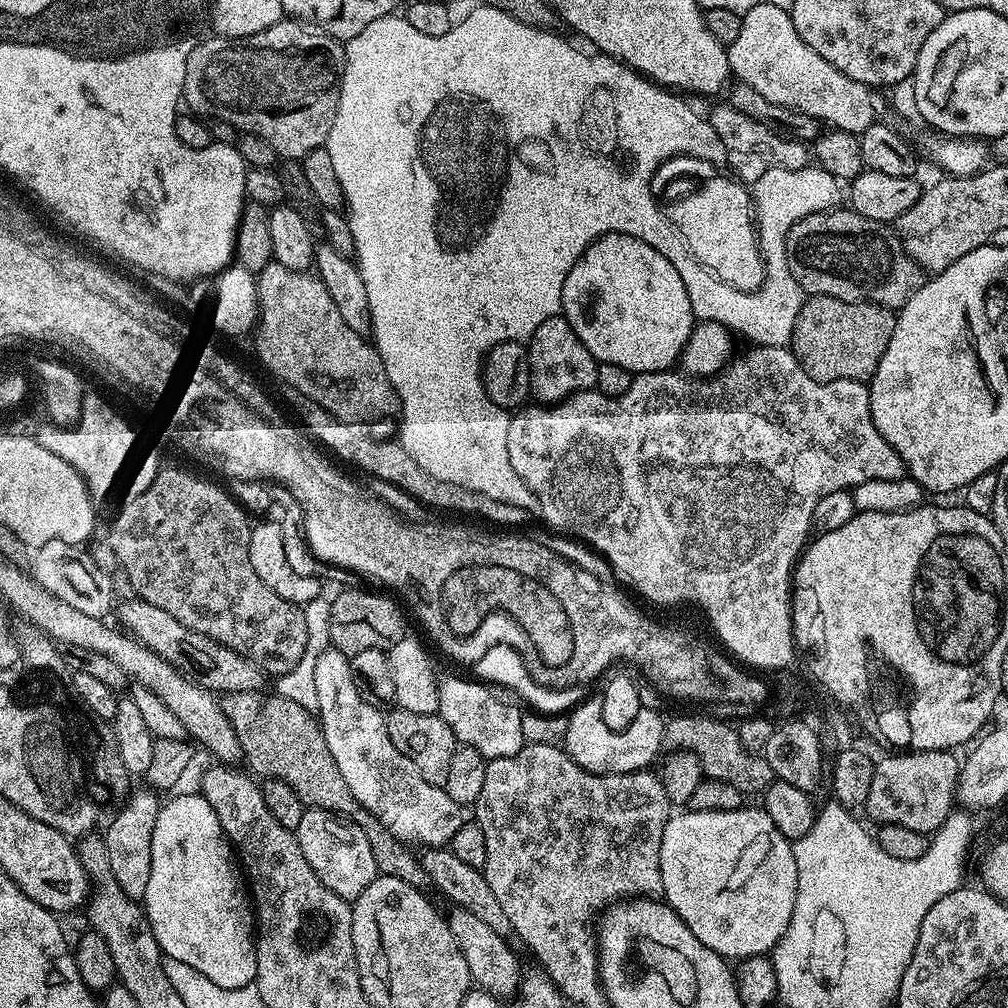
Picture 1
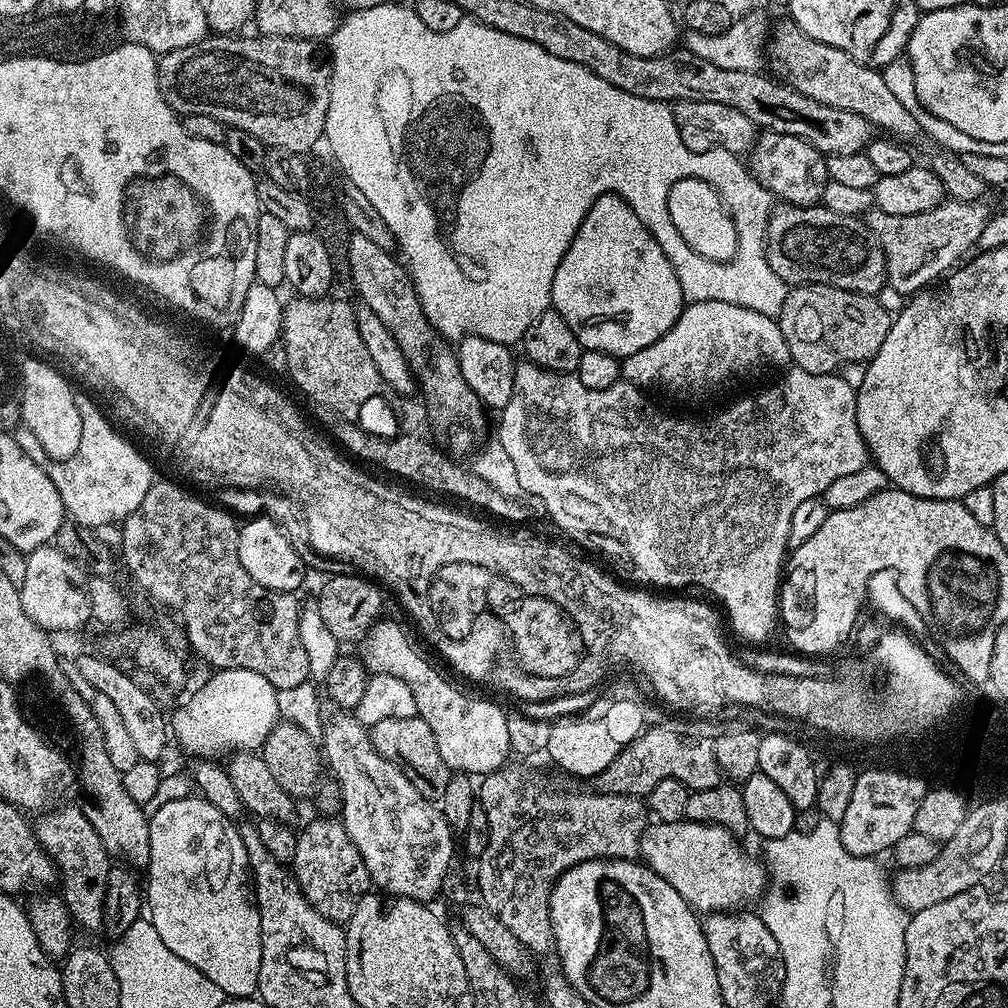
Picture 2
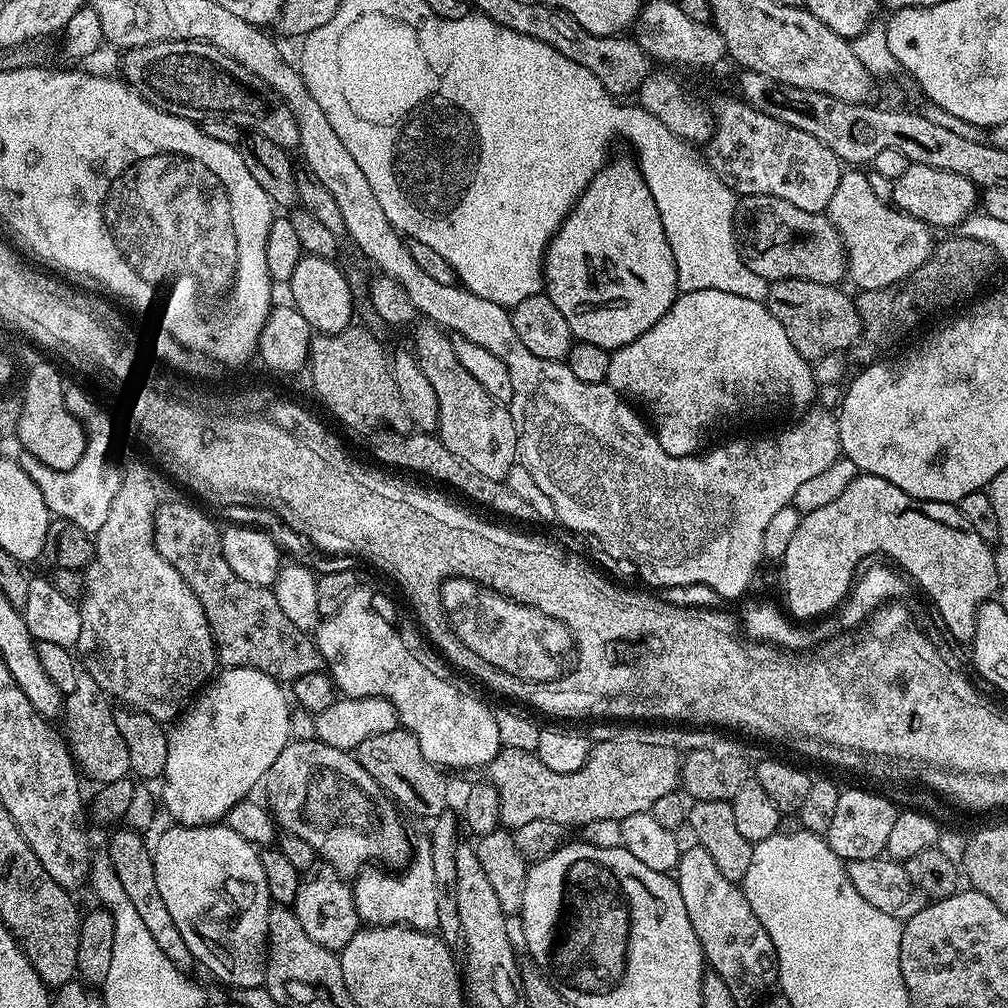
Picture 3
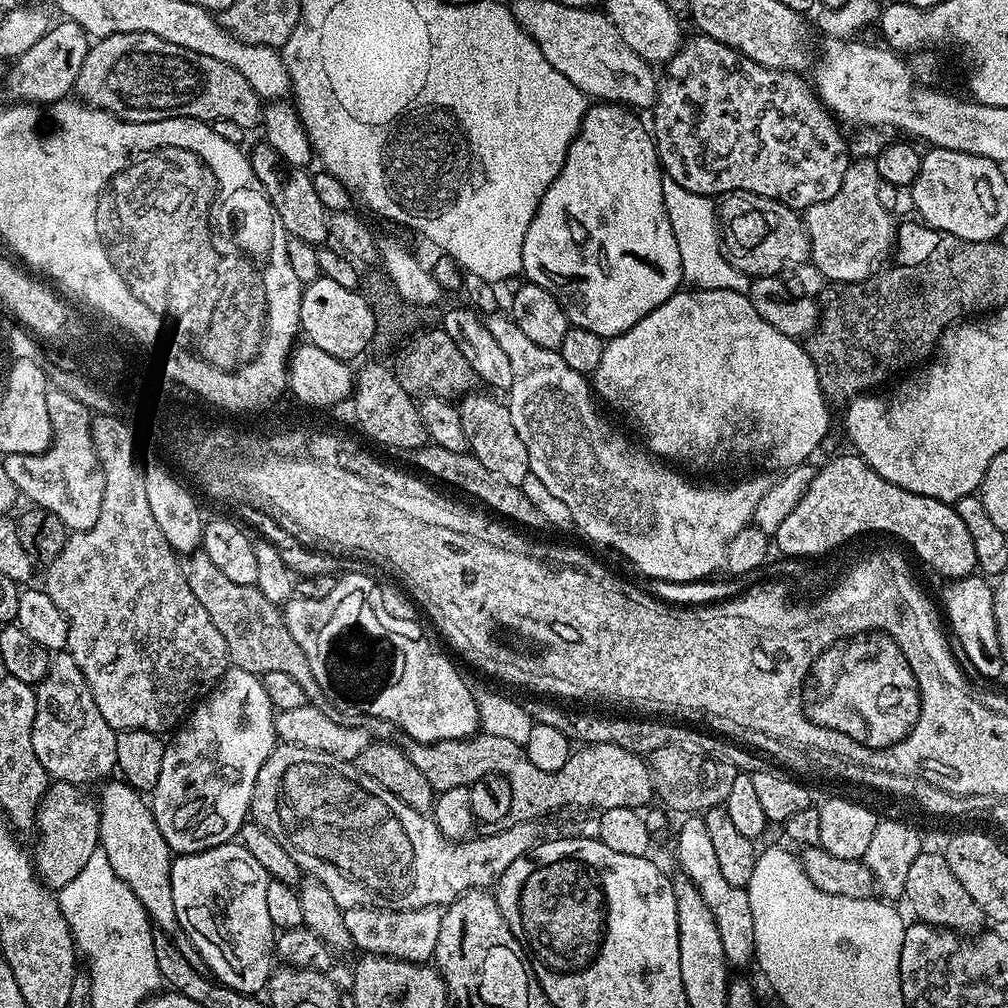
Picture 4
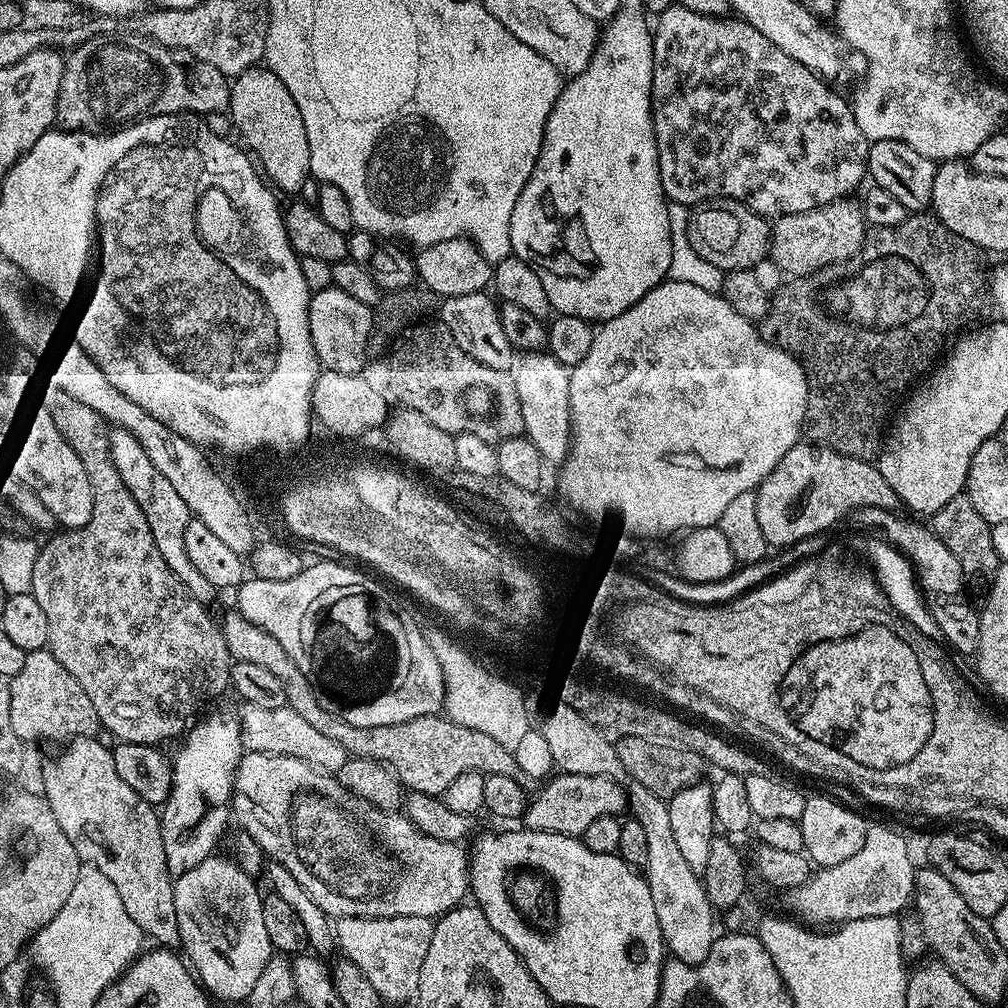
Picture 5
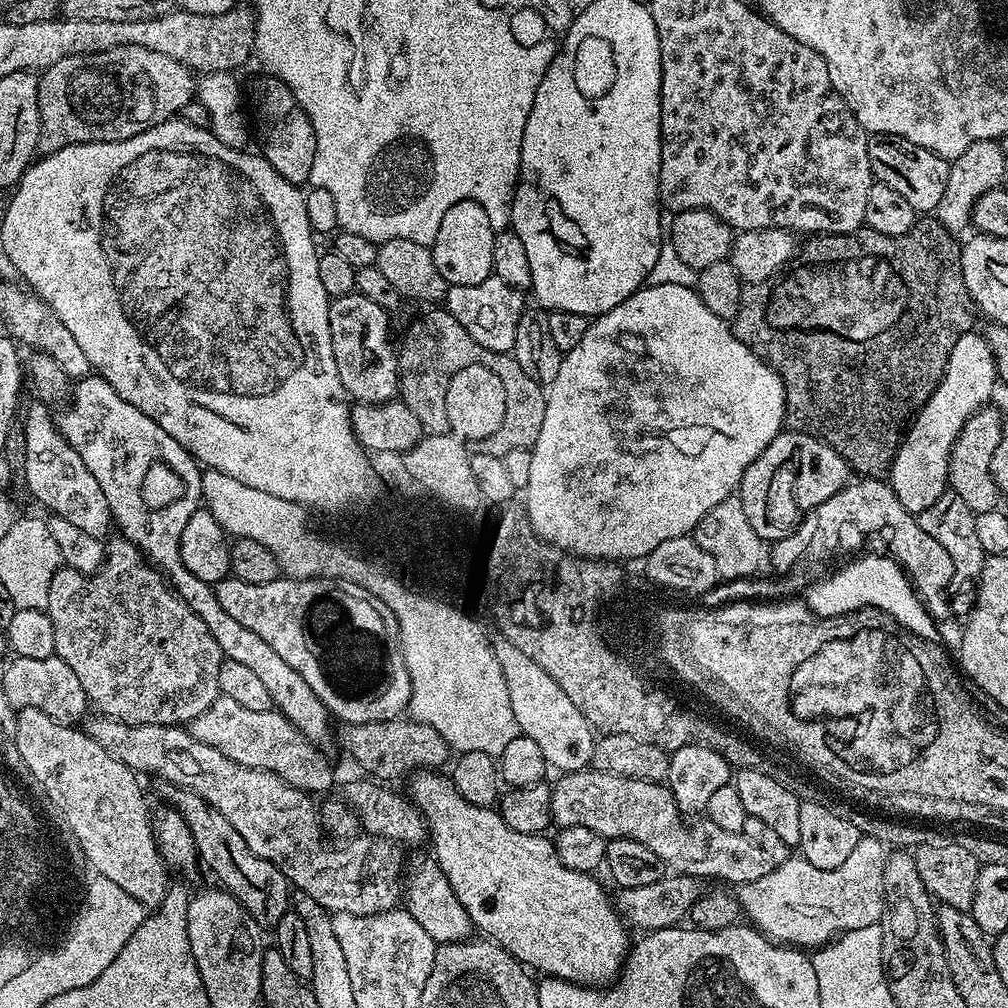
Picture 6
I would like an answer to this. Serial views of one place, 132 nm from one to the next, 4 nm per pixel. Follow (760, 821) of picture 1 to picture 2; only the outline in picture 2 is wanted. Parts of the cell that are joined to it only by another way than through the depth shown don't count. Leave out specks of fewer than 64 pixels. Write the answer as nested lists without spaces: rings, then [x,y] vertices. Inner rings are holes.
[[[679,820],[662,824],[649,823],[640,839],[643,863],[670,882],[693,910],[700,914],[715,914],[743,909],[751,900],[759,901],[768,887],[765,865],[744,852],[741,841],[724,828],[713,824],[695,824]]]

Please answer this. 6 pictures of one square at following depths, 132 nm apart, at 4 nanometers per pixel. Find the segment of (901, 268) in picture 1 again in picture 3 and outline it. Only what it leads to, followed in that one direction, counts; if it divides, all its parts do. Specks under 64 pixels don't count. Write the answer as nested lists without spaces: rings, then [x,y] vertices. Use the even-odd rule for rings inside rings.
[[[746,196],[736,210],[736,234],[744,265],[763,280],[809,280],[833,286],[845,279],[848,253],[827,215],[798,210],[773,196]]]

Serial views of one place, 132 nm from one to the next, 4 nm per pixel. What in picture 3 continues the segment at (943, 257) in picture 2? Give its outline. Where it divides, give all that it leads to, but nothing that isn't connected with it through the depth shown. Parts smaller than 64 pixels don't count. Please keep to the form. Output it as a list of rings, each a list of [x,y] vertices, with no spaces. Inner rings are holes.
[[[864,170],[841,171],[840,185],[834,190],[834,198],[830,198],[826,215],[838,230],[848,253],[847,275],[850,280],[852,276],[857,289],[865,292],[907,279],[930,258],[934,247],[933,229],[877,198],[874,190],[870,190],[868,172]]]

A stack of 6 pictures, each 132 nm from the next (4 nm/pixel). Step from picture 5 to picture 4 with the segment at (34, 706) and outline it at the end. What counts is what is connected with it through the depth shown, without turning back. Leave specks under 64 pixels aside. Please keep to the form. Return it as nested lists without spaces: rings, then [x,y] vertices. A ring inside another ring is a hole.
[[[68,651],[55,653],[49,662],[49,670],[34,688],[36,694],[36,713],[32,727],[34,754],[38,754],[38,762],[46,769],[53,781],[61,780],[81,786],[88,786],[91,780],[103,781],[111,777],[116,768],[116,734],[117,729],[102,718],[102,710],[98,710],[98,702],[94,702],[94,694],[88,685],[88,679],[78,670],[78,662]]]

